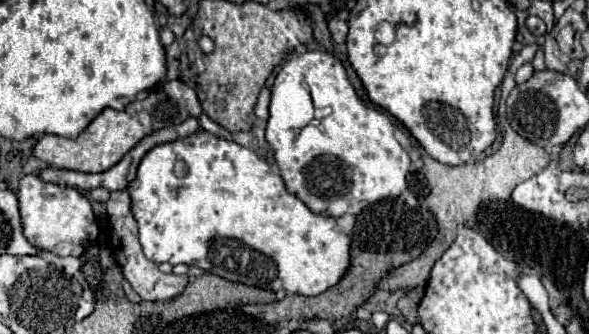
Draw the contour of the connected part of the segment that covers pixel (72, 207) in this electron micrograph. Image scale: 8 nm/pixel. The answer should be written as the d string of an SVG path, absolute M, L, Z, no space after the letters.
M24 175L18 187L18 205L24 237L38 249L56 253L58 257L80 257L98 237L98 223L88 197L74 187L60 187L42 181L38 175Z

